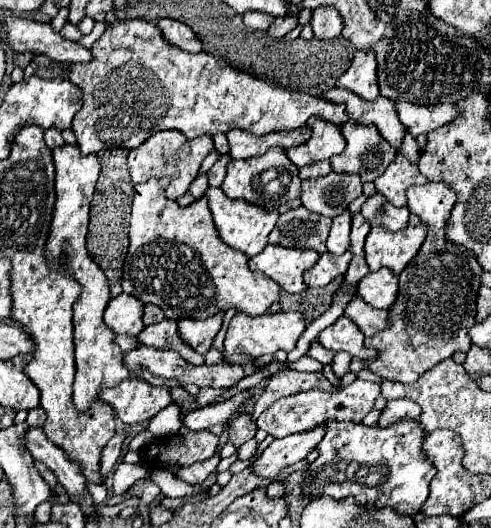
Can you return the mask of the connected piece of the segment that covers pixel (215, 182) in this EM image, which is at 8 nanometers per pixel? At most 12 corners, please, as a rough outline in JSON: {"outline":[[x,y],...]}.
{"outline":[[221,155],[219,161],[207,173],[209,187],[221,187],[225,177],[229,155]]}

